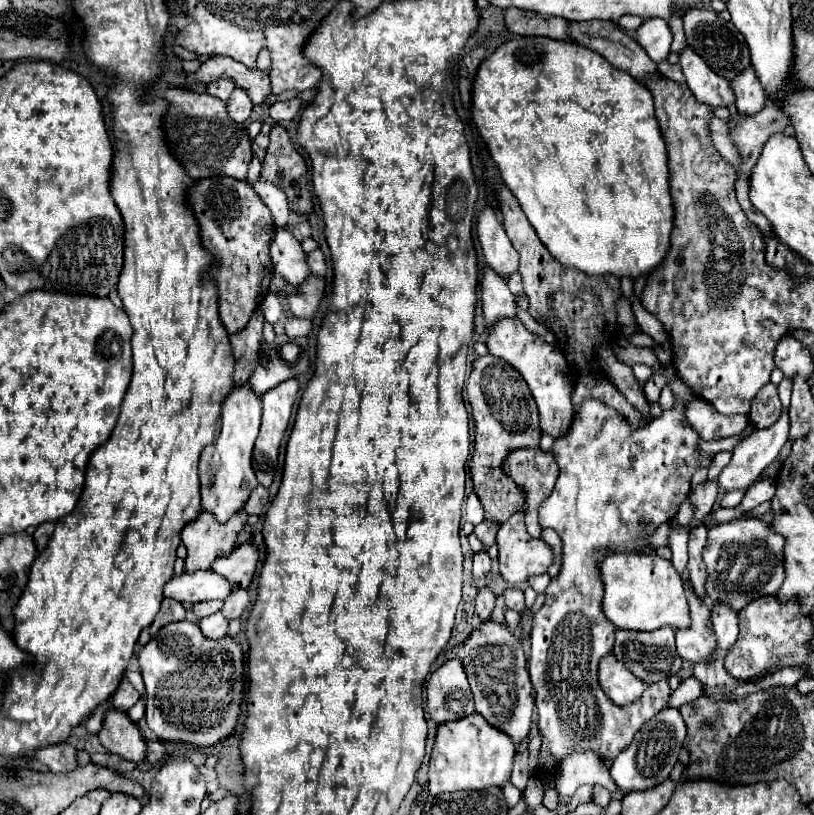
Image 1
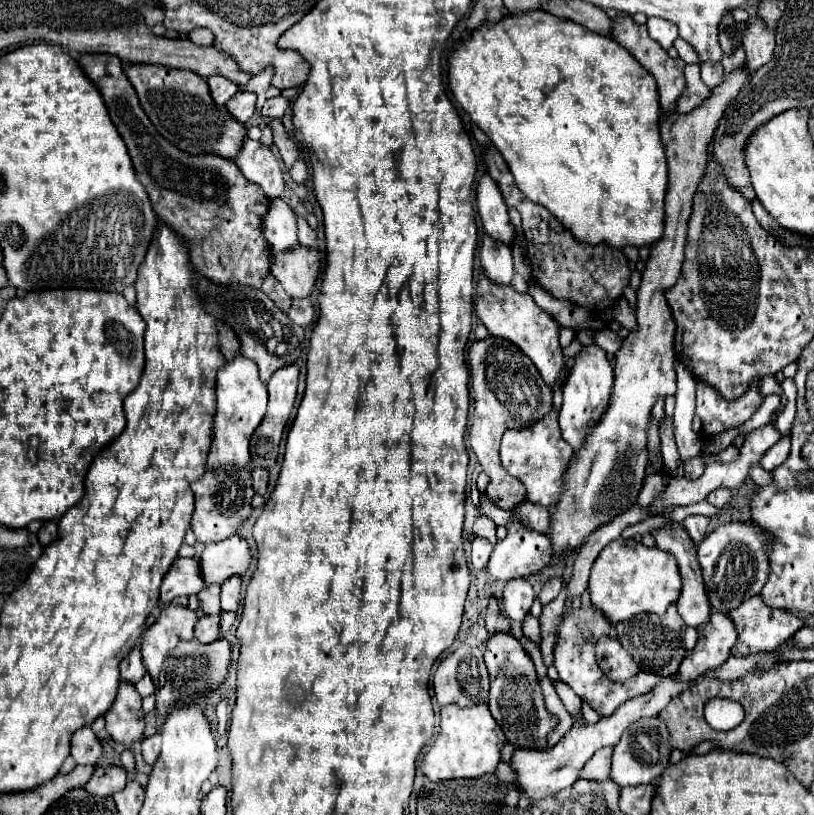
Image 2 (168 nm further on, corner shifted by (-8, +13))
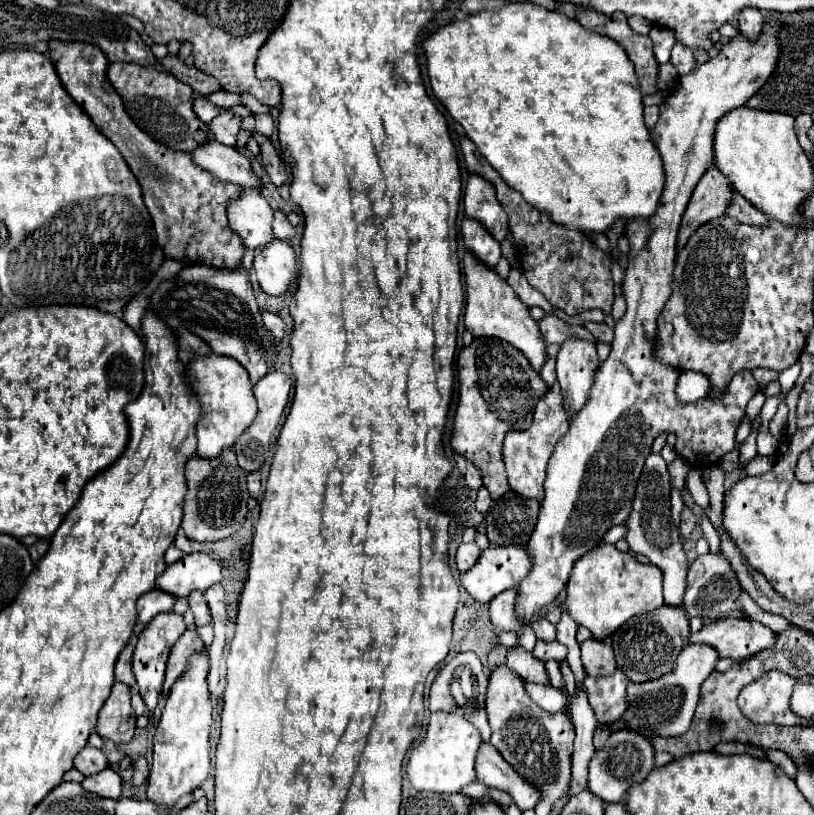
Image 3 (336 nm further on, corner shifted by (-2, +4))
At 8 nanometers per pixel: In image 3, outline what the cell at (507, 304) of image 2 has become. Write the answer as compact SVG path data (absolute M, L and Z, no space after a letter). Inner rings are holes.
M469 250L463 258L463 272L465 272L465 288L467 288L467 304L465 304L465 328L473 336L493 336L521 348L529 362L539 372L543 362L547 360L545 342L539 334L537 322L529 316L527 306L517 298L513 288L497 276L495 270L485 266L479 258L475 258Z

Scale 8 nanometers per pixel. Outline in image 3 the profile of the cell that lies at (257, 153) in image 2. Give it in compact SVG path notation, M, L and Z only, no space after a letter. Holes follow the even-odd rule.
M209 140L191 154L193 162L217 176L223 182L239 184L241 188L261 190L263 182L251 172L251 160L241 154L237 148L217 144L217 140Z

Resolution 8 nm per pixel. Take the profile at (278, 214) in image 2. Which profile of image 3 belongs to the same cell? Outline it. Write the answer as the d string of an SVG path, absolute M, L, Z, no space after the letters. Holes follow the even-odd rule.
M245 188L237 198L229 200L227 218L231 230L239 234L245 248L255 250L273 240L273 208L259 190Z

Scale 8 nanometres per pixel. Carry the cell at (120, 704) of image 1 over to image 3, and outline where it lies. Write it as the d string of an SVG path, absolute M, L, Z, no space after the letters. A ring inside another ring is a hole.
M129 640L129 644L121 650L117 664L115 664L115 678L119 682L125 682L129 686L135 686L135 676L131 672L131 656L133 656L133 648L135 648L135 640Z

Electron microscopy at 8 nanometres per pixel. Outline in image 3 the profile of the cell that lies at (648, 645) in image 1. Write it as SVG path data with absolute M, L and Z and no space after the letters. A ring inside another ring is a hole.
M661 606L653 612L633 616L627 620L613 636L613 650L615 650L615 660L617 668L625 672L625 676L631 682L645 682L645 680L655 680L661 678L663 674L671 672L675 666L675 660L687 642L689 636L689 618L683 606Z

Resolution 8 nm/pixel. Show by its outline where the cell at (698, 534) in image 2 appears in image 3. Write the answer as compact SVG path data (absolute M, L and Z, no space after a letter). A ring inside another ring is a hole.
M685 506L683 512L681 512L681 526L679 526L679 530L681 530L683 536L689 536L693 532L693 528L695 528L695 516L693 516L691 508Z

